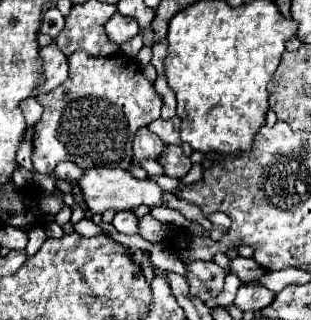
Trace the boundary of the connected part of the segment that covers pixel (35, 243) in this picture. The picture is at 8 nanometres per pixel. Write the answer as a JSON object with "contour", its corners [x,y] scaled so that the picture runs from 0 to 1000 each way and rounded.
{"contour":[[[116,703],[116,709],[103,709],[103,716],[90,722],[90,741],[96,741],[96,753],[90,753],[90,766],[84,766],[84,791],[103,803],[103,797],[135,772],[135,759],[154,747],[154,734],[141,728],[141,709],[135,709],[135,703]]]}

